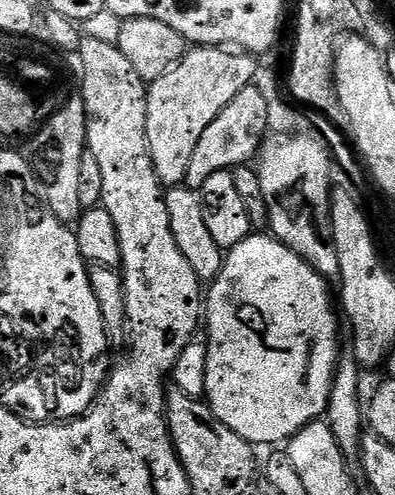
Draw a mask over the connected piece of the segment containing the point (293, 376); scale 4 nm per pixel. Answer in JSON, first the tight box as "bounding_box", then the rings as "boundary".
{"bounding_box":[204,233,340,445],"boundary":[[[251,233],[244,241],[240,241],[235,247],[229,248],[229,250],[225,252],[220,273],[209,284],[208,294],[204,299],[204,331],[206,327],[207,335],[205,335],[204,342],[206,344],[206,348],[208,349],[208,369],[206,370],[206,393],[204,399],[210,410],[214,412],[214,415],[220,420],[220,422],[223,422],[224,425],[232,429],[233,432],[238,433],[240,437],[246,439],[251,445],[259,445],[258,443],[278,443],[274,445],[285,444],[293,438],[293,436],[297,434],[302,427],[306,427],[314,420],[321,420],[326,414],[326,406],[330,400],[330,385],[334,382],[334,372],[340,358],[340,346],[338,347],[338,319],[334,316],[334,307],[330,304],[330,287],[326,283],[329,283],[327,276],[321,275],[321,273],[319,273],[316,269],[312,269],[312,265],[308,265],[308,261],[304,261],[304,257],[300,257],[296,253],[292,253],[292,249],[285,247],[279,239],[274,238],[274,236],[269,233],[263,233],[263,235]]]}

